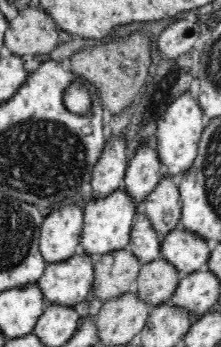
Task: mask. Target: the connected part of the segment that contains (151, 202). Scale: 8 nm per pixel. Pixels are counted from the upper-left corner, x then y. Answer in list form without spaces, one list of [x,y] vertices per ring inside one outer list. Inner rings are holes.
[[[164,176],[144,202],[146,217],[161,238],[180,226],[182,201],[171,177]]]

